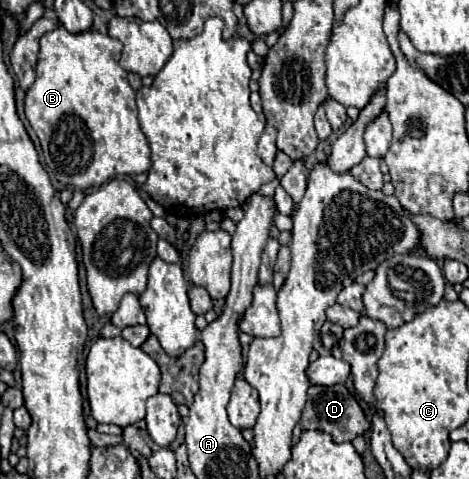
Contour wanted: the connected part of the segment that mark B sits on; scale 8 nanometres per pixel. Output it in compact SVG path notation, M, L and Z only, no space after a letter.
M58 26L40 38L40 54L36 64L36 80L26 92L26 118L40 138L44 160L54 170L58 182L88 190L102 186L118 174L140 174L150 168L150 146L138 124L138 108L134 90L126 80L126 70L120 66L122 42L104 36L96 30L70 34Z

